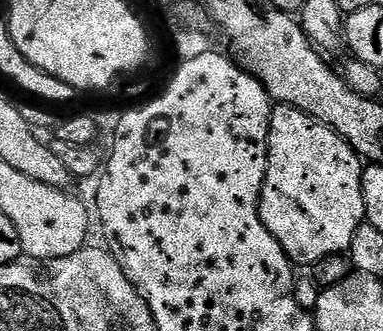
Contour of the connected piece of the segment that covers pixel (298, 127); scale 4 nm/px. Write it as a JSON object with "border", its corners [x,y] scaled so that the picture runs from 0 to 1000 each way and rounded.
{"border":[[[718,314],[708,326],[700,492],[674,634],[689,686],[710,698],[760,792],[815,807],[856,770],[901,767],[911,755],[919,710],[930,710],[956,665],[945,574],[948,508],[950,489],[935,462],[919,456],[909,429],[846,372],[760,317]]]}

